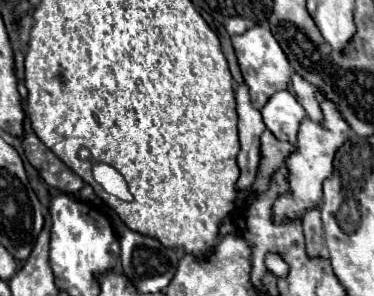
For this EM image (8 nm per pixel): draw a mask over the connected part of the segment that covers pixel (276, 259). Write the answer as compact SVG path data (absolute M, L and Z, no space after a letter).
M268 253L266 255L266 267L272 275L276 275L278 279L286 279L288 277L288 263L284 261L284 257L280 253Z

